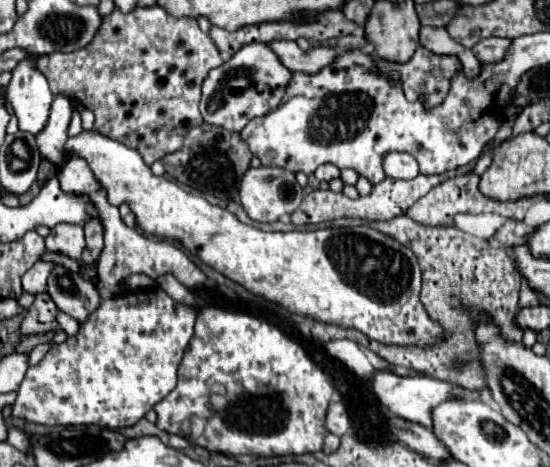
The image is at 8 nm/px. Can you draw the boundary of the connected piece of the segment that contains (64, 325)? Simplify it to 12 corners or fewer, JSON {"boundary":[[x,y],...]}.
{"boundary":[[58,312],[58,324],[68,336],[78,332],[78,322]]}

